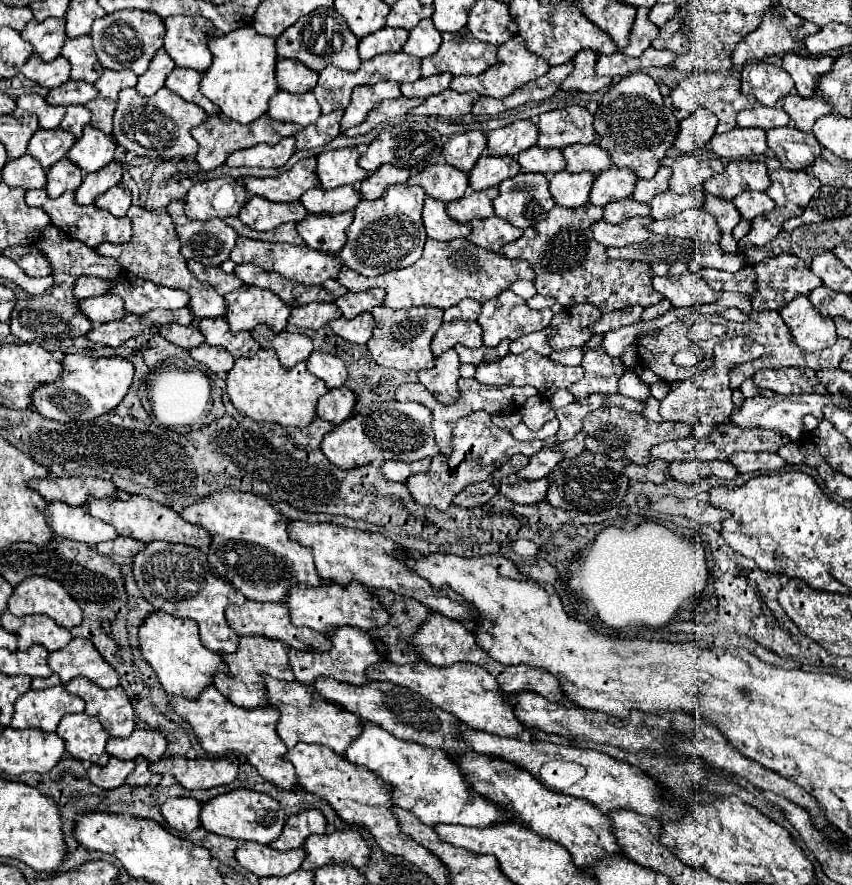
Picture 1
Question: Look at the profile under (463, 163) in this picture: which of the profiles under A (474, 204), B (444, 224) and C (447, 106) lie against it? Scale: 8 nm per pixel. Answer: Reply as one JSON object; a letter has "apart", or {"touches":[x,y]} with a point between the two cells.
{"A":"apart","B":"apart","C":"apart"}

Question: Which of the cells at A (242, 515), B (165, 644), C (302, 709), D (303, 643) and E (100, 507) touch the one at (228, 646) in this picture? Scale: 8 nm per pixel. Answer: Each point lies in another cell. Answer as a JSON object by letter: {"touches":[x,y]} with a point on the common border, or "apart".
{"A":{"touches":[222,577]},"B":{"touches":[197,627]},"C":"apart","D":{"touches":[226,619]},"E":{"touches":[177,543]}}

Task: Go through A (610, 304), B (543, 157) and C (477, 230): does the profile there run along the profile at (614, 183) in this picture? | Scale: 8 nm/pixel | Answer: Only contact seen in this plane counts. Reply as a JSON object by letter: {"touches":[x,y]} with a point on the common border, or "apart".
{"A":{"touches":[595,204]},"B":"apart","C":"apart"}

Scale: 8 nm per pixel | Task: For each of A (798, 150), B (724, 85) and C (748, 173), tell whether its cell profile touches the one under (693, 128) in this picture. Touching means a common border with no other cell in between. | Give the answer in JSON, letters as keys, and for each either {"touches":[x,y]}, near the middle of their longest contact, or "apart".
{"A":"apart","B":{"touches":[711,113]},"C":"apart"}

